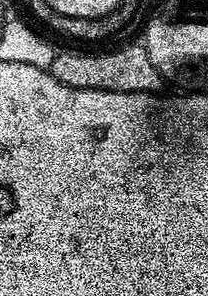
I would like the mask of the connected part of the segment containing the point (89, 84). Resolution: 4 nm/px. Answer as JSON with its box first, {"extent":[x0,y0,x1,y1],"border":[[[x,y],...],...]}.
{"extent":[50,44,162,93],"border":[[[143,44],[124,45],[121,49],[108,49],[105,53],[79,53],[76,49],[60,49],[50,66],[50,71],[58,83],[79,89],[98,91],[118,91],[119,93],[156,93],[162,78],[150,63]]]}

